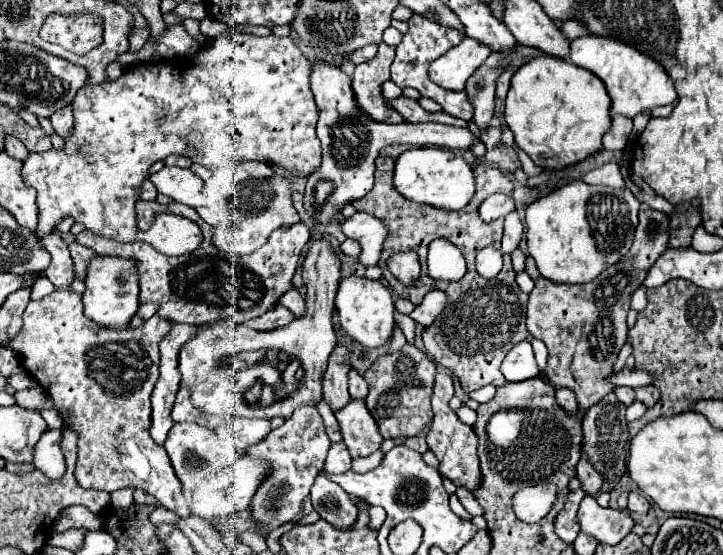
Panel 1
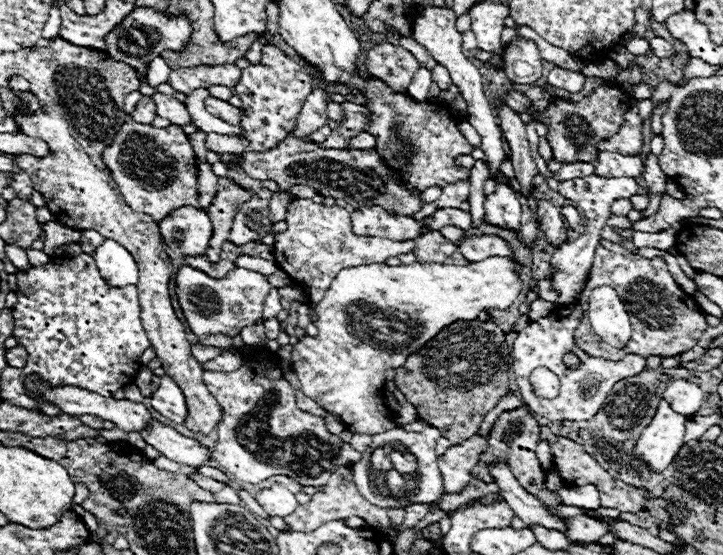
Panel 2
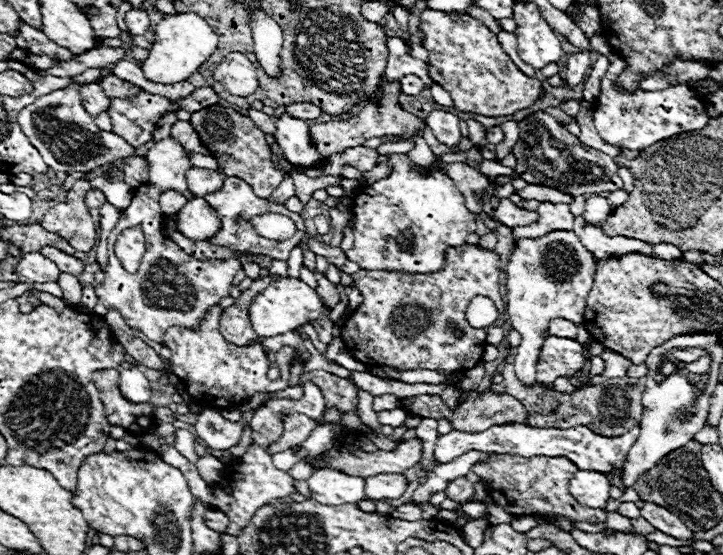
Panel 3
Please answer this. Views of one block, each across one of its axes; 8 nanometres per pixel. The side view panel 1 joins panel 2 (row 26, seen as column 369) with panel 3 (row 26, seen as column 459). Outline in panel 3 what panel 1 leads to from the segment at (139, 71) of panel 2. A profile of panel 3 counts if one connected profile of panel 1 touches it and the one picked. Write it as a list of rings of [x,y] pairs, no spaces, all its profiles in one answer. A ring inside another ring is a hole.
[[[130,10],[126,14],[126,26],[132,36],[144,36],[150,30],[150,20],[144,10]]]

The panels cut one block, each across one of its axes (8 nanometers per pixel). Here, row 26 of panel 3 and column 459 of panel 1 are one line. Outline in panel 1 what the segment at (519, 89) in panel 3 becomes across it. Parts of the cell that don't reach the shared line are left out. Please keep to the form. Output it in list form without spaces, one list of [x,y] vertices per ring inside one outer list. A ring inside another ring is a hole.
[[[436,374],[434,376],[434,394],[432,394],[432,412],[434,412],[434,420],[430,424],[430,430],[426,434],[426,444],[428,448],[436,454],[436,458],[440,460],[440,474],[444,478],[448,478],[450,482],[454,482],[456,486],[462,486],[470,492],[474,492],[474,488],[478,488],[478,484],[482,482],[482,472],[478,468],[480,460],[476,454],[476,434],[470,426],[462,424],[456,416],[454,410],[450,410],[448,400],[454,396],[454,386],[452,386],[452,378],[448,374]]]

